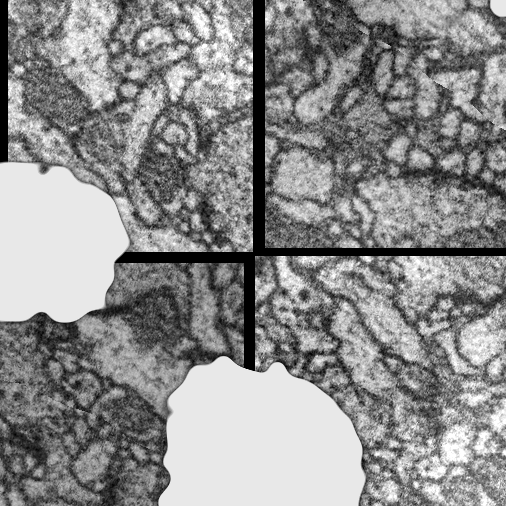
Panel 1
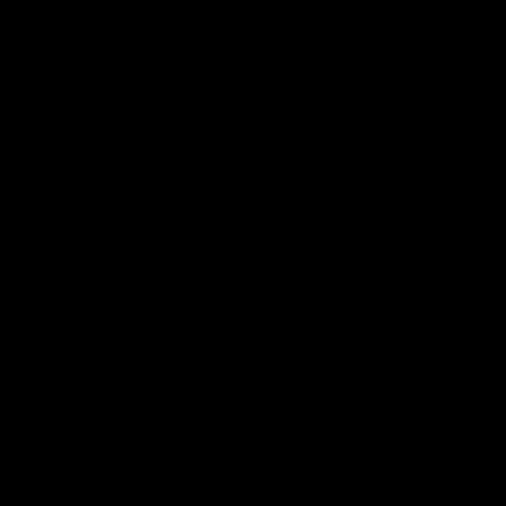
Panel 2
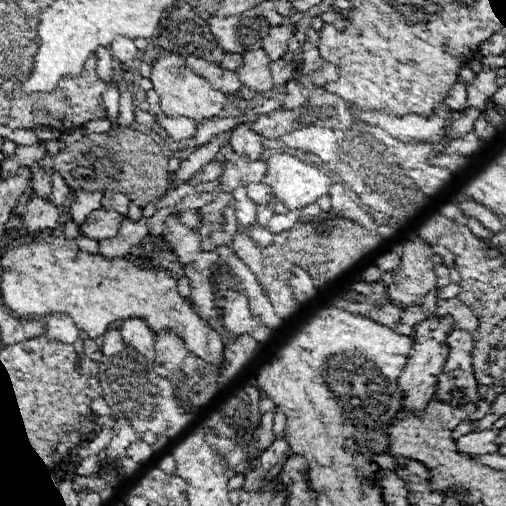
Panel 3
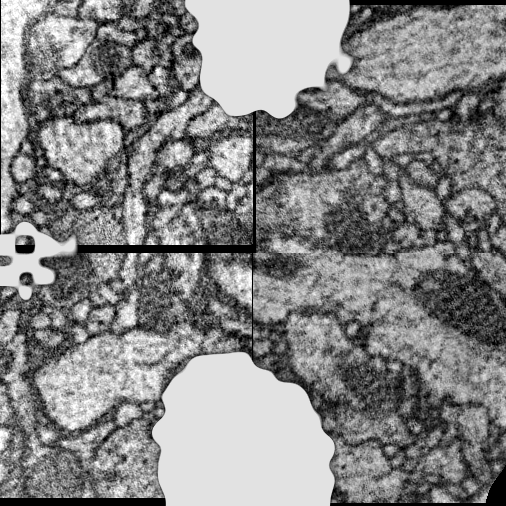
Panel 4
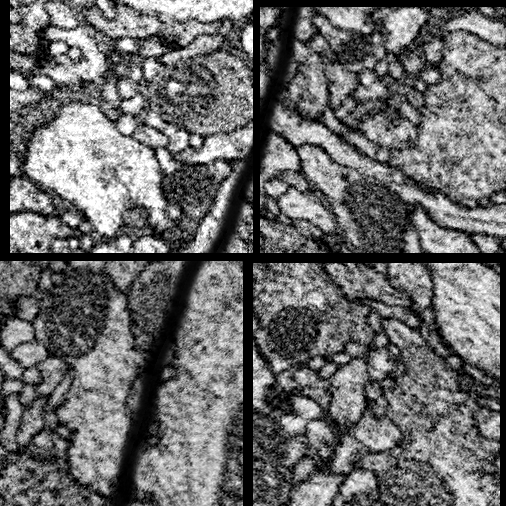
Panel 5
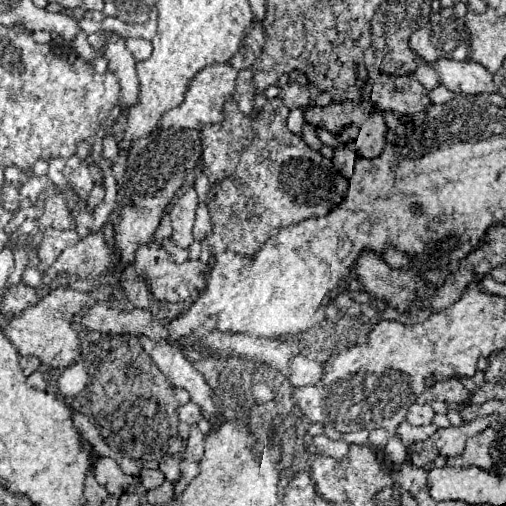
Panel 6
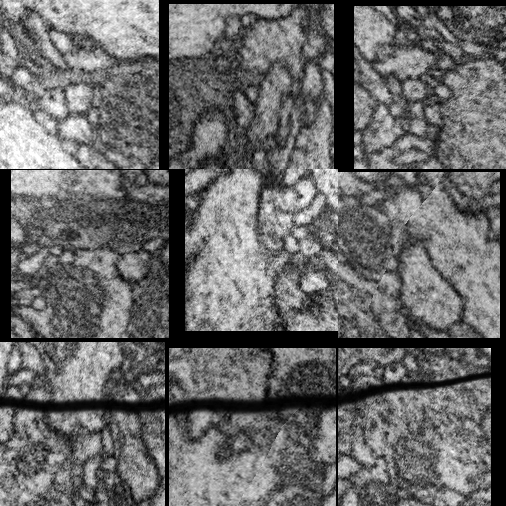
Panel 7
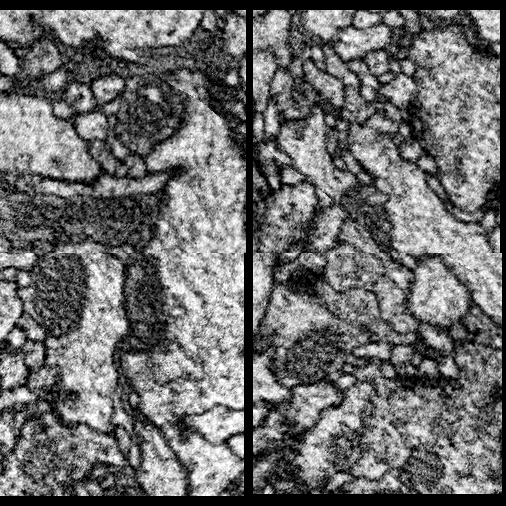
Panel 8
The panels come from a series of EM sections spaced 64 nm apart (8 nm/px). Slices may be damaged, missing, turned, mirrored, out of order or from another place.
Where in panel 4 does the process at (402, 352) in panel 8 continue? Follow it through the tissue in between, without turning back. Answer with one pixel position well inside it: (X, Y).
(421, 171)

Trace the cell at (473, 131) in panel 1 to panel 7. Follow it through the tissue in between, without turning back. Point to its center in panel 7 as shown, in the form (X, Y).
(78, 99)

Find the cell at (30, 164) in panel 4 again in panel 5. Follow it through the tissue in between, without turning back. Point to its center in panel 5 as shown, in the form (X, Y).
(267, 18)

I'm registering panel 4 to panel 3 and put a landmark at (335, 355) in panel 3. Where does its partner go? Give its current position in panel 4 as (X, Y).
(422, 282)

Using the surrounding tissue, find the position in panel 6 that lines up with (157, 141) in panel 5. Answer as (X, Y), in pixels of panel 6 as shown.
(196, 431)

